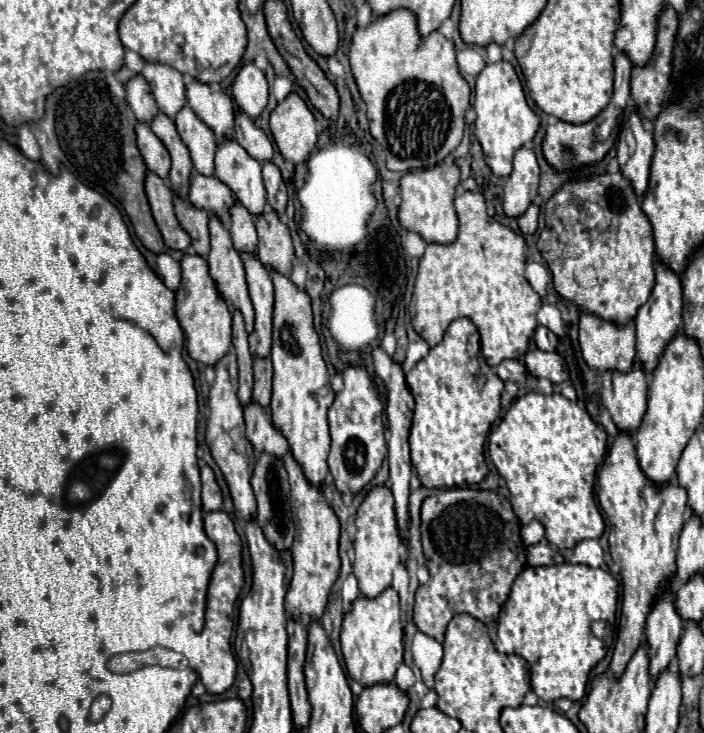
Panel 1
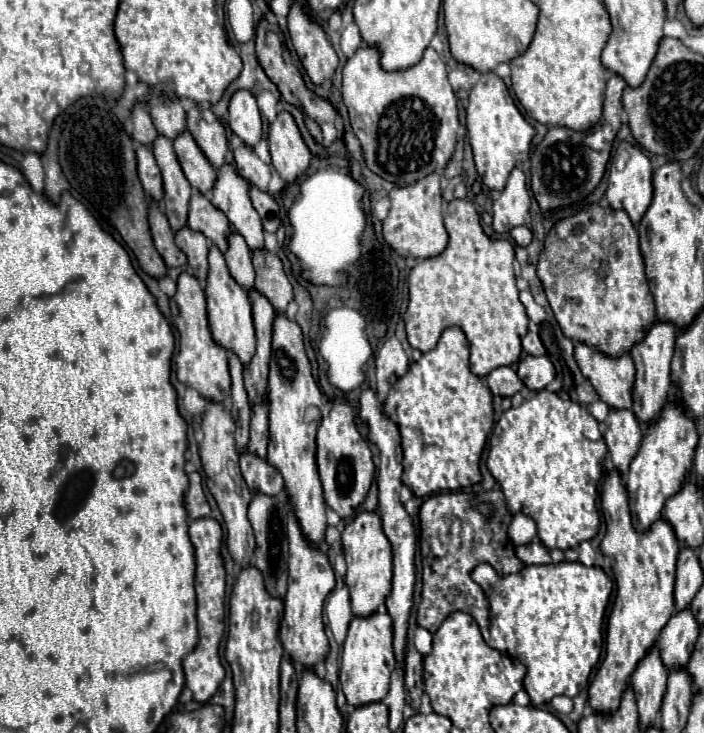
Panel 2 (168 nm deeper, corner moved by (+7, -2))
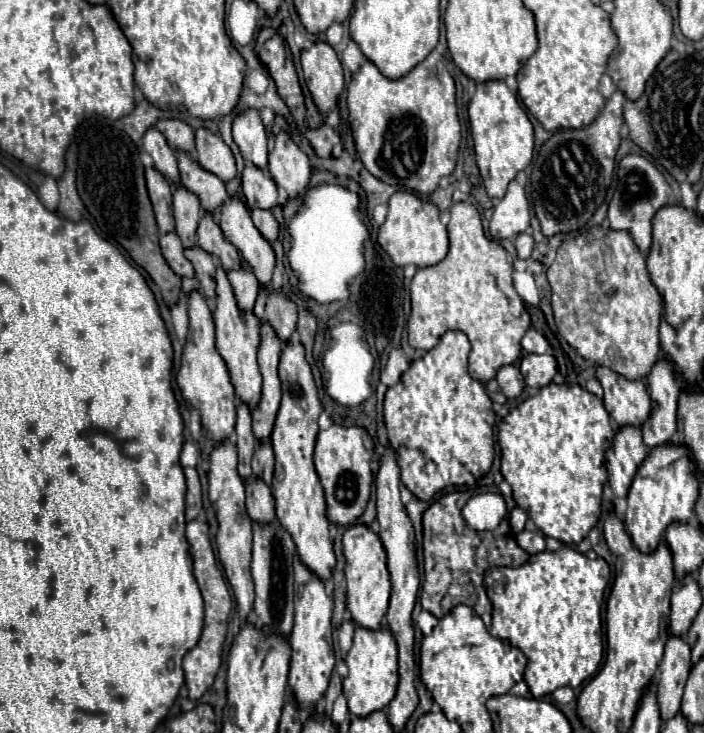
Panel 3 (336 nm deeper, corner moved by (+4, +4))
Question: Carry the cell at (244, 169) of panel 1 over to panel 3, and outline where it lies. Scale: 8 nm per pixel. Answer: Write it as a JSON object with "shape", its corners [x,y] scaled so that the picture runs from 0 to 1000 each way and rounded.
{"shape":[[[324,273],[313,286],[313,311],[318,325],[332,333],[347,357],[355,360],[366,387],[375,396],[386,396],[389,341],[381,327],[364,314],[355,289],[344,273]]]}

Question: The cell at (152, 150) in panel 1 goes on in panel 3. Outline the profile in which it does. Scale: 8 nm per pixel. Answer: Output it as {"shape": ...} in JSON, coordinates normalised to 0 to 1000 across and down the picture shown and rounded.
{"shape":[[[207,232],[210,265],[219,281],[222,303],[227,319],[247,317],[247,295],[244,295],[244,254],[241,248],[222,232]]]}

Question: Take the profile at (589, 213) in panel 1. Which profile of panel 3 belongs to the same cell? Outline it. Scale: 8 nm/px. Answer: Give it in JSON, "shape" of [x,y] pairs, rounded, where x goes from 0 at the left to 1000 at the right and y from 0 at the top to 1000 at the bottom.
{"shape":[[[838,311],[813,330],[793,338],[787,360],[778,366],[778,385],[784,393],[784,423],[793,453],[804,467],[838,497],[861,499],[889,518],[915,518],[938,488],[935,442],[940,431],[940,407],[923,385],[918,352],[903,341],[892,317],[869,317],[866,311]]]}

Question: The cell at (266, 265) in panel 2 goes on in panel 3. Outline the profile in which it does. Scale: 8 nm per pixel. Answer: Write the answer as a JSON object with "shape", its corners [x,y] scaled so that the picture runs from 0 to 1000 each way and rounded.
{"shape":[[[372,396],[361,417],[361,428],[369,442],[384,442],[401,467],[409,467],[420,450],[420,415],[401,398]]]}

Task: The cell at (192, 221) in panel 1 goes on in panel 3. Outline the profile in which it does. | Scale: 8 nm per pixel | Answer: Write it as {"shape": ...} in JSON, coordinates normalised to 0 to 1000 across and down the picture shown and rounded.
{"shape":[[[281,336],[273,341],[264,341],[261,347],[276,363],[276,371],[278,371],[278,379],[284,385],[284,396],[287,396],[290,407],[304,409],[307,407],[307,382],[304,382],[307,360],[304,360],[304,352],[298,347],[290,347],[290,341],[284,341]]]}

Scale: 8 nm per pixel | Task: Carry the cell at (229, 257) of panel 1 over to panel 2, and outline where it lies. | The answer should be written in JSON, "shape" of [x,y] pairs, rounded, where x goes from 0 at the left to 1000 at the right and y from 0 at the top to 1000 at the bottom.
{"shape":[[[305,333],[297,338],[297,374],[294,374],[294,387],[291,387],[291,404],[294,404],[297,445],[300,445],[300,456],[303,456],[305,467],[322,477],[337,480],[337,486],[348,497],[348,491],[354,491],[354,486],[359,486],[359,469],[362,469],[354,404],[348,404],[348,396],[325,374],[320,349]]]}

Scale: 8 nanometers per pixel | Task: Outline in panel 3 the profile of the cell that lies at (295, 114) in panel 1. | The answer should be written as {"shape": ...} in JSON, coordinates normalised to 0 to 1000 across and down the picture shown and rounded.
{"shape":[[[403,180],[392,186],[389,205],[381,210],[381,235],[412,270],[426,270],[435,262],[443,237],[438,213]]]}

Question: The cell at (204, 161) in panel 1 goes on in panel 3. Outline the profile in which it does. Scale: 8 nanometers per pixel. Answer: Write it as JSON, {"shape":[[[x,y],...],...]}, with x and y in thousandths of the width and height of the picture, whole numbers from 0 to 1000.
{"shape":[[[253,207],[250,216],[253,216],[259,254],[281,267],[287,284],[295,292],[307,292],[307,286],[324,273],[318,248],[304,237],[295,237],[293,232],[287,232],[278,224],[278,218],[270,216],[264,207]]]}

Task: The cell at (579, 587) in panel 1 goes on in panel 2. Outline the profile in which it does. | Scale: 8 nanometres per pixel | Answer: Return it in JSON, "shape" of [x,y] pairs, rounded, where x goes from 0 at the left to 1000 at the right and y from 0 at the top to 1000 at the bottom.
{"shape":[[[794,767],[774,772],[746,772],[740,780],[712,789],[695,769],[680,769],[672,775],[669,789],[689,805],[695,819],[697,854],[693,880],[734,898],[749,909],[743,933],[757,963],[777,960],[786,950],[817,952],[828,939],[834,939],[837,920],[854,895],[857,840],[871,805],[869,793],[854,775],[834,775],[825,767]]]}

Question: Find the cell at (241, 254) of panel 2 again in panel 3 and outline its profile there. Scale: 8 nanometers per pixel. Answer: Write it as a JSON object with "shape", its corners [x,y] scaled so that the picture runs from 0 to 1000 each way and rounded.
{"shape":[[[347,357],[341,368],[327,368],[324,385],[330,390],[338,420],[344,426],[355,426],[361,420],[361,412],[366,404],[366,385],[364,385],[358,368],[352,368],[352,360]]]}

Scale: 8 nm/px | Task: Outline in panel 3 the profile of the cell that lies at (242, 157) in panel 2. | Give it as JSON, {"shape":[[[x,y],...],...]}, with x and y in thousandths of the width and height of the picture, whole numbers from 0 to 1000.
{"shape":[[[355,221],[347,229],[344,237],[344,265],[349,273],[352,284],[372,284],[372,286],[386,286],[395,276],[395,262],[392,251],[375,232],[364,232]]]}

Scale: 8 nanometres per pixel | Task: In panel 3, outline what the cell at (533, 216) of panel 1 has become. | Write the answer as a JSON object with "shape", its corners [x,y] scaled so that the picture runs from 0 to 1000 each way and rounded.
{"shape":[[[739,319],[730,333],[733,333],[733,344],[736,344],[736,352],[739,352],[739,355],[753,352],[756,338],[759,338],[759,327],[756,327],[753,319]]]}

